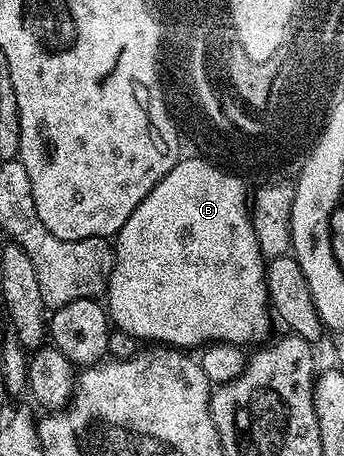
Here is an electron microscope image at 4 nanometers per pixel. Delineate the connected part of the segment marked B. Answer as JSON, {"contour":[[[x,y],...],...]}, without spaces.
{"contour":[[[197,155],[192,156],[186,156],[177,162],[177,166],[147,195],[147,199],[143,199],[143,203],[139,203],[139,207],[135,207],[135,211],[131,211],[127,223],[123,223],[123,227],[115,235],[113,270],[109,276],[109,287],[107,290],[107,298],[109,297],[109,301],[107,300],[107,312],[110,322],[120,332],[137,338],[138,342],[167,345],[182,351],[193,351],[193,348],[196,350],[198,347],[211,345],[215,341],[226,341],[228,345],[240,347],[260,346],[270,336],[268,333],[271,304],[267,289],[267,279],[265,278],[267,258],[261,253],[259,239],[255,235],[251,199],[245,190],[246,185],[241,183],[239,177],[236,177],[235,174],[226,172],[225,169],[212,161],[202,159]]]}

